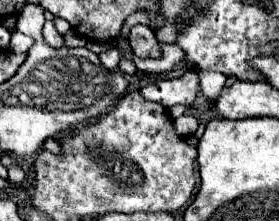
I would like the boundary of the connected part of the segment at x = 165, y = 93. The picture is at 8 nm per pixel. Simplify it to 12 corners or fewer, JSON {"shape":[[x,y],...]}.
{"shape":[[185,72],[141,88],[141,96],[165,108],[193,104],[199,76]]}

